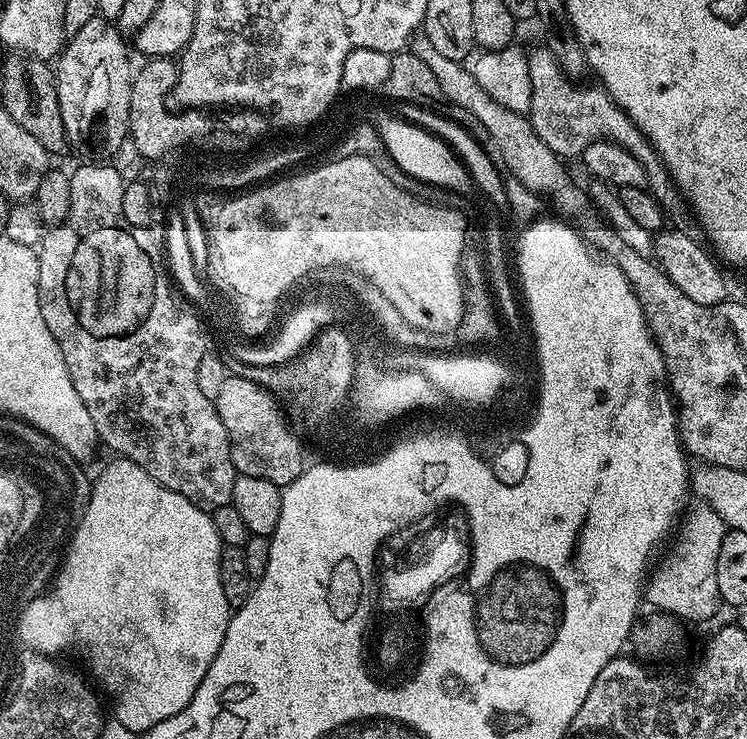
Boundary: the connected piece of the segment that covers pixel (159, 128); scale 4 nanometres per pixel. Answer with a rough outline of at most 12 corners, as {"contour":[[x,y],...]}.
{"contour":[[152,58],[132,77],[128,134],[138,150],[195,141],[203,111],[173,110],[177,65]]}

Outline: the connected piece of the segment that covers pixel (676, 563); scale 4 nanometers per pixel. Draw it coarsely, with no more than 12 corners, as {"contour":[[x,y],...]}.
{"contour":[[715,510],[687,513],[668,561],[643,599],[681,621],[718,605]]}

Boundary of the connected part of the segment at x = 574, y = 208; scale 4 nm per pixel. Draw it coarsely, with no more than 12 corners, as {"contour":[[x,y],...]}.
{"contour":[[413,36],[451,104],[500,151],[499,163],[565,217],[589,207],[565,161],[525,113],[506,110],[471,67]]}

